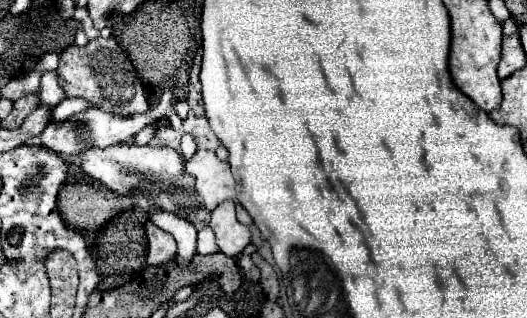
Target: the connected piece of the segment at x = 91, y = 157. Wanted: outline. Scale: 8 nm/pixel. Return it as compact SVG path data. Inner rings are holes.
M116 144L110 148L90 148L84 150L80 154L82 158L82 170L100 180L102 184L106 184L110 190L122 192L126 194L126 188L134 186L134 188L142 188L142 190L150 190L156 196L156 204L160 208L168 208L174 210L176 214L192 220L192 224L202 230L208 226L210 222L210 214L204 210L202 200L194 194L194 180L190 182L190 178L182 176L182 168L184 162L180 158L180 154L174 148L152 148L152 146L136 146L136 144ZM188 210L200 210L200 214L188 214Z

